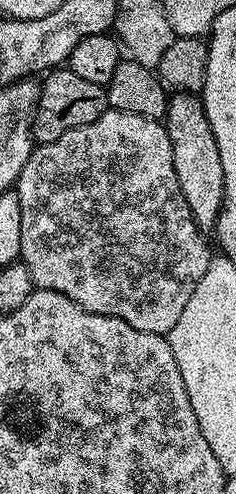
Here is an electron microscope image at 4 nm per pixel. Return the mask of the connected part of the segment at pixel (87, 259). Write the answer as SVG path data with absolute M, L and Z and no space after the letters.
M109 108L104 115L100 115L100 119L96 119L96 123L84 123L84 127L64 131L60 139L44 141L35 147L28 163L24 163L20 171L16 192L20 199L20 260L28 267L28 271L32 271L32 279L37 288L56 291L72 299L72 303L84 307L84 311L124 319L128 327L136 327L136 331L168 335L172 327L176 327L188 298L192 296L192 291L196 291L196 283L200 283L200 279L204 279L204 271L208 271L212 252L202 238L205 237L203 230L199 229L188 207L188 199L184 199L184 191L180 191L180 179L176 179L176 163L172 163L172 143L161 120Z

